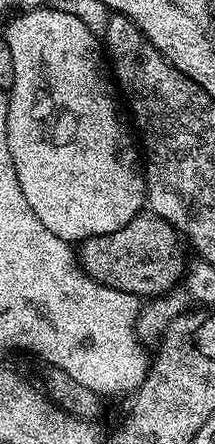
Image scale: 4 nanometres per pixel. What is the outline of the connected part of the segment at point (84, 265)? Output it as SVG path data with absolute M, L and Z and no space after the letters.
M147 209L140 211L122 229L83 240L78 247L80 268L94 281L110 289L122 289L137 297L165 294L184 278L185 240L162 217Z

